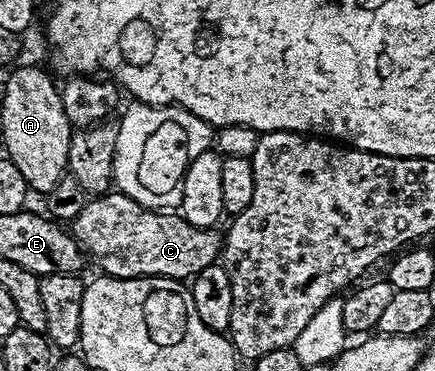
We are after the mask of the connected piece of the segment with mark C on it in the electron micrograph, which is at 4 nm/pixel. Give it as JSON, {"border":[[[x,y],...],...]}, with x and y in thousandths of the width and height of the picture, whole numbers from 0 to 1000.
{"border":[[[251,518],[214,531],[161,601],[161,628],[205,698],[232,717],[251,749],[400,749],[439,755],[464,722],[499,714],[515,671],[515,642],[497,615],[437,604],[411,574],[343,566],[299,528]]]}

